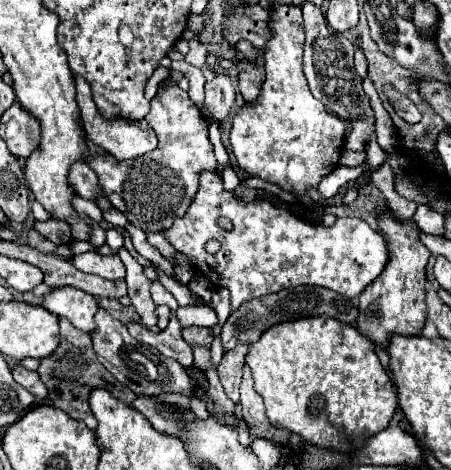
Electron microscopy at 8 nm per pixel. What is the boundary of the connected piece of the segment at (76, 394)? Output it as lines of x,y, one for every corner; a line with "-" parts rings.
59,318
59,324
61,324
61,342
59,342
57,350
53,352
53,356
41,358
41,366
39,366
37,372
39,372
43,384
49,390
49,400
53,402
53,406
55,408
61,408
69,416
73,416
73,420
81,420
91,430
95,430
97,428
97,422
93,420
93,414
91,414
89,404
87,404
89,392
93,388
105,388
115,398
123,400
125,404
131,404
135,400
135,396
115,376
111,376
109,370
103,364
99,364
97,354
93,352
93,346
91,346
91,336
87,332
79,332
79,328
75,328
65,318

